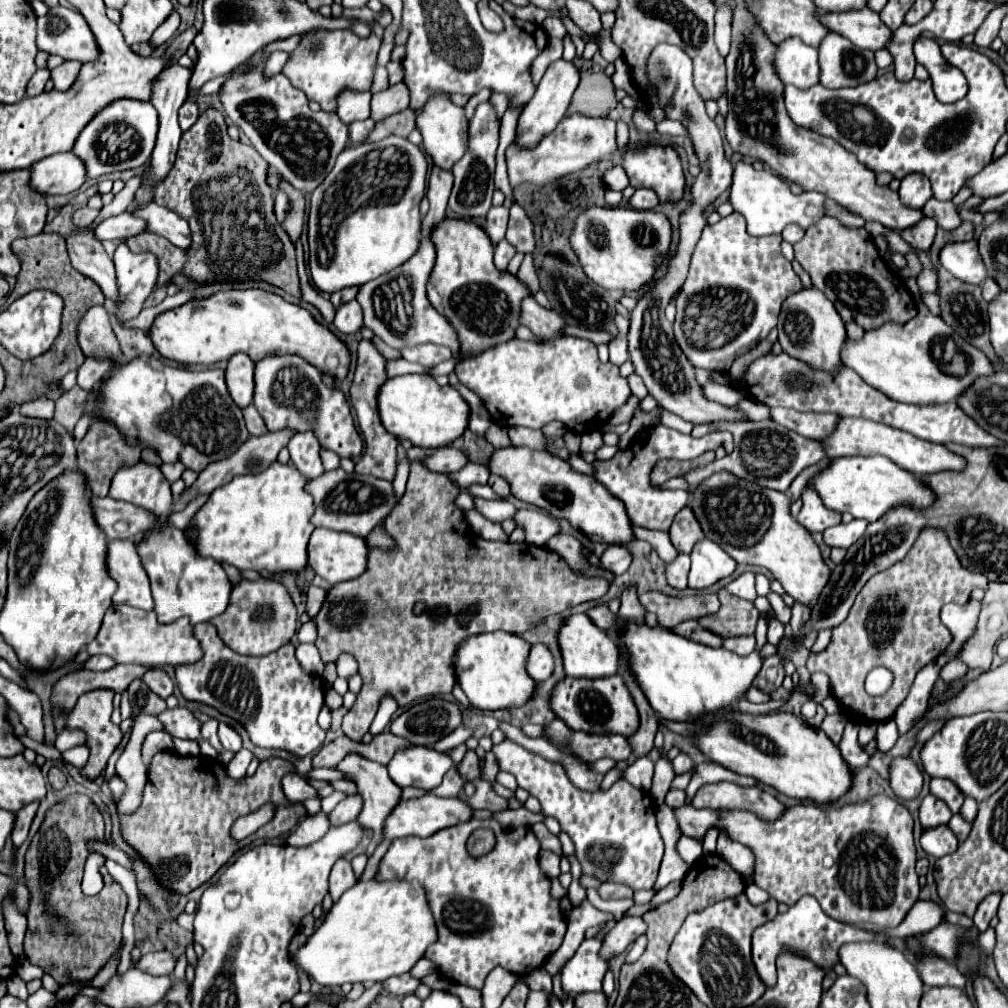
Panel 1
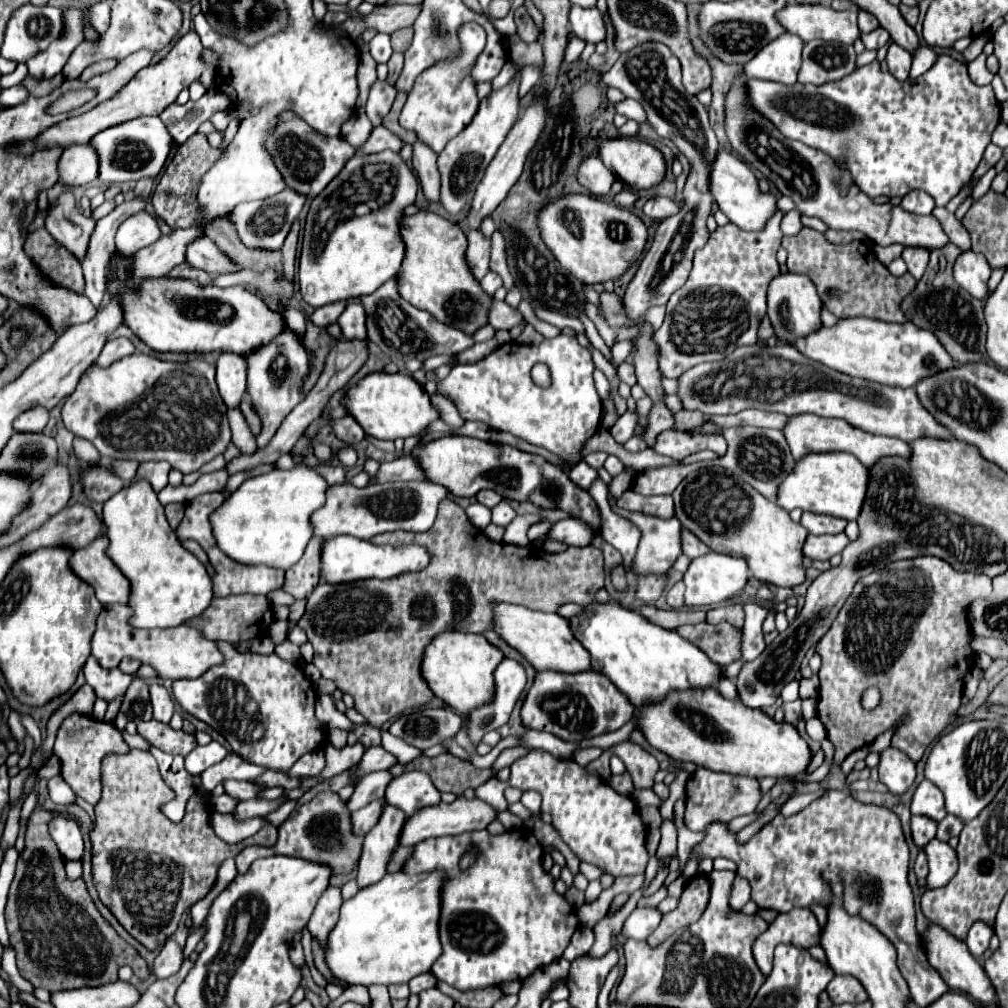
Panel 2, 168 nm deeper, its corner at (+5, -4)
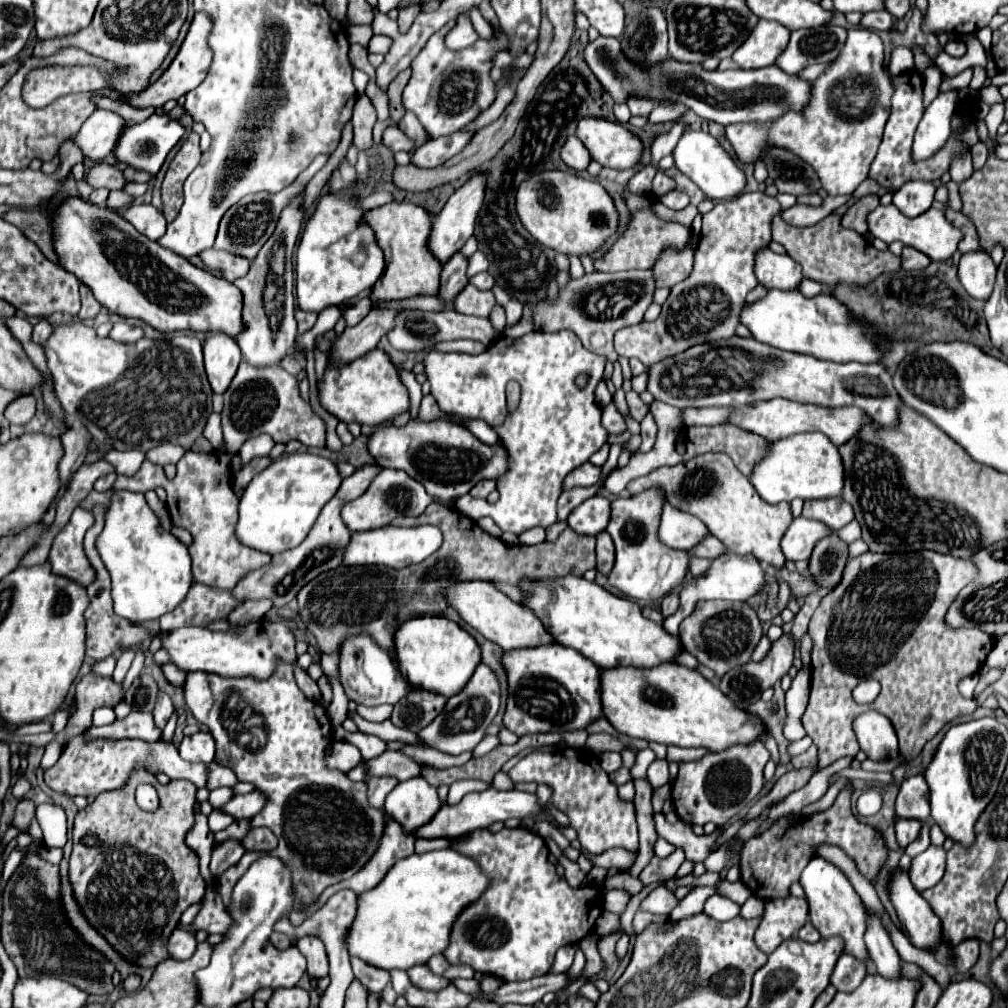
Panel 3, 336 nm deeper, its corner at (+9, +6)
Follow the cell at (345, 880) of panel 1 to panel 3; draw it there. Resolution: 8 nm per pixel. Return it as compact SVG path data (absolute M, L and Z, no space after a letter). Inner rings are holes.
M305 935L297 941L297 949L307 959L307 973L311 977L325 977L329 971L329 959L323 941L317 935Z

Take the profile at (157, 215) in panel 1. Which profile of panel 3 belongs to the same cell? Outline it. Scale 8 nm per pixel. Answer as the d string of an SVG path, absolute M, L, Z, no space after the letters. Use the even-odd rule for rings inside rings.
M213 247L199 253L199 259L209 269L221 273L221 277L225 277L227 281L235 281L235 277L243 277L243 273L247 273L249 269L249 259L233 255L229 251L217 251Z

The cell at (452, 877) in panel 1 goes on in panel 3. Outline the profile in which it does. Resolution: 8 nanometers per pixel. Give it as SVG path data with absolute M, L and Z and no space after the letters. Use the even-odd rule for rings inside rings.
M503 827L499 833L491 833L489 829L475 829L473 833L451 839L449 849L473 859L483 873L493 873L487 889L483 891L483 897L469 903L453 923L449 947L443 951L451 965L469 965L479 973L495 975L505 981L521 981L543 975L553 965L555 951L563 945L581 941L595 927L597 917L603 913L601 891L593 885L577 889L569 887L569 883L555 873L553 863L549 863L549 849L545 841L525 827Z

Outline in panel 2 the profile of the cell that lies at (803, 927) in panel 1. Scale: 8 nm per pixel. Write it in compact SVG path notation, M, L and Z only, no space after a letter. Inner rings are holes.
M791 909L789 913L779 913L753 945L753 955L761 973L771 973L775 945L793 943L799 949L809 949L811 945L819 943L819 935L821 927L809 909Z

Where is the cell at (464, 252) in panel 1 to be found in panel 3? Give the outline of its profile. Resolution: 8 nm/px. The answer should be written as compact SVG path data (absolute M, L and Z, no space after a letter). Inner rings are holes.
M389 203L377 209L369 209L367 217L371 227L375 227L375 235L379 247L385 253L385 271L373 287L373 299L405 299L415 295L439 295L439 281L443 263L429 251L429 235L433 229L431 213L413 203Z

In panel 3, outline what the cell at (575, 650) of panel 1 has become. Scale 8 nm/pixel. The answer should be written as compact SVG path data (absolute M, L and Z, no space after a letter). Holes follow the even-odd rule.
M487 581L463 583L455 589L447 589L445 597L447 597L447 603L461 615L463 621L467 621L471 627L475 627L485 639L501 645L505 651L557 643L555 637L541 623L541 619L529 607L509 599L493 583L487 583Z

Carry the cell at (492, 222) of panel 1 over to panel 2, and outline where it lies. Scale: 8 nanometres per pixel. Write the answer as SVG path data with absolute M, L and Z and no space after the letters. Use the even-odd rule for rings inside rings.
M469 231L467 233L467 251L465 251L465 261L477 281L483 279L483 275L489 271L489 247L491 241L481 235L481 231Z

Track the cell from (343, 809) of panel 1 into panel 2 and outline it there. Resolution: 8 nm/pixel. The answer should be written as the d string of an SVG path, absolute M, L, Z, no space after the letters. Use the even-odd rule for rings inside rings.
M375 771L375 773L363 775L355 787L355 793L347 801L347 807L351 811L357 811L375 799L381 799L385 795L387 783L391 783L391 779L393 779L393 775L389 771Z

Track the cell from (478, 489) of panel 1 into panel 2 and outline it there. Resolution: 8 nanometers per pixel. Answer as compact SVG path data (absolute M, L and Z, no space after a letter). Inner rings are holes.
M429 481L407 483L383 483L357 489L353 485L333 485L327 491L325 505L311 515L315 535L331 539L335 535L351 535L359 539L371 539L373 535L403 529L403 531L429 531L437 505L449 497L447 489Z

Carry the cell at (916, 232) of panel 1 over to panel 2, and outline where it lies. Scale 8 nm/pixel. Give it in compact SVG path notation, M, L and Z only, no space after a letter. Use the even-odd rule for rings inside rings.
M907 247L903 251L903 259L907 263L909 273L919 279L925 273L925 267L929 263L929 251L927 249L919 249L919 247Z

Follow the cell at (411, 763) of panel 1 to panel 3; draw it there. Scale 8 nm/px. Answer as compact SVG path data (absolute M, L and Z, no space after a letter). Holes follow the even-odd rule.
M411 777L399 783L385 801L385 813L403 821L407 831L415 831L419 825L425 825L435 811L439 811L441 799L437 789L431 787L423 777Z

